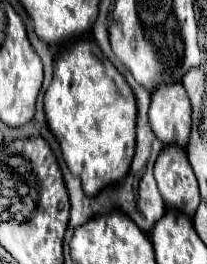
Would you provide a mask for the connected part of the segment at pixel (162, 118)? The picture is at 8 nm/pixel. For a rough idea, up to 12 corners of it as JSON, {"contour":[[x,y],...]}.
{"contour":[[180,82],[150,96],[150,124],[164,144],[184,148],[190,100]]}

